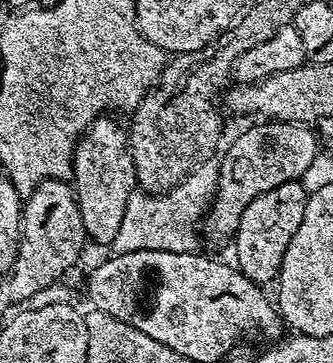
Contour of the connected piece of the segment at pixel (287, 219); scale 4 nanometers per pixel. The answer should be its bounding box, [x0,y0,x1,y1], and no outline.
[235,180,307,284]

